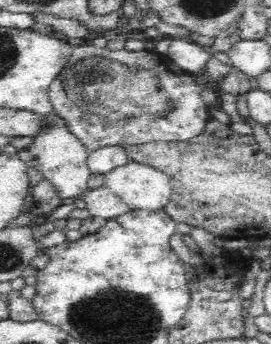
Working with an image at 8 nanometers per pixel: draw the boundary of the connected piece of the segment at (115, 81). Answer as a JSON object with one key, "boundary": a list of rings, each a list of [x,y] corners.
{"boundary":[[[85,41],[74,44],[74,49],[68,63],[66,63],[62,71],[58,73],[54,81],[49,85],[48,98],[50,99],[51,109],[54,110],[54,114],[64,121],[68,131],[73,133],[86,146],[88,152],[96,151],[101,147],[120,146],[122,144],[134,145],[153,141],[188,141],[194,139],[194,137],[198,137],[198,135],[202,135],[211,119],[209,107],[205,105],[202,96],[200,96],[199,85],[195,83],[194,78],[189,72],[179,68],[168,56],[146,49],[141,51],[128,51],[126,49],[110,51],[107,47],[93,47]]]}

